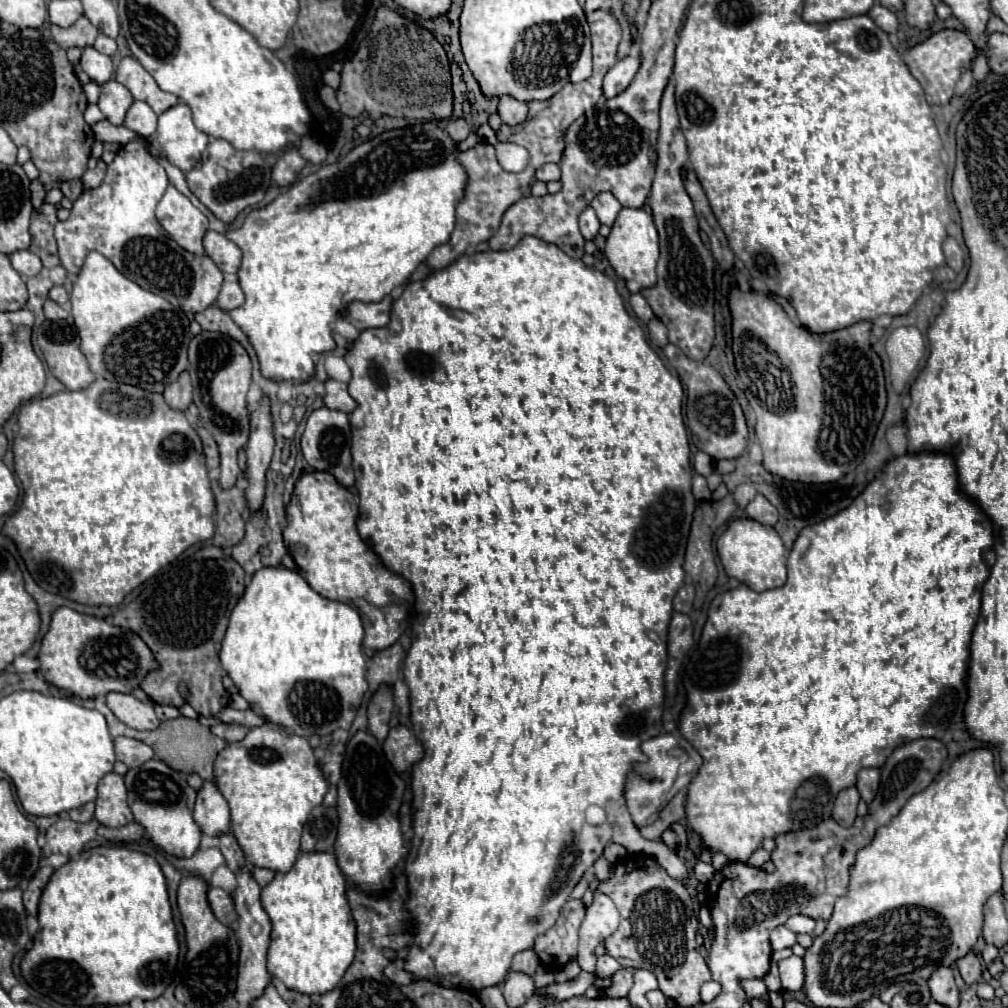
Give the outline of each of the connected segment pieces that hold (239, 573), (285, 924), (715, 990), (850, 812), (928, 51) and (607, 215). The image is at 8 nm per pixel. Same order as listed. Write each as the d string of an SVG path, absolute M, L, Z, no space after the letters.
M204 546L192 556L180 558L172 562L170 566L162 568L154 578L144 582L142 586L136 588L138 594L132 602L124 604L116 614L114 614L114 624L122 628L134 630L148 646L154 650L154 656L160 662L160 670L154 674L148 674L142 680L142 690L156 702L156 704L170 704L176 708L182 708L186 704L184 698L178 694L178 682L186 680L192 686L192 696L190 702L192 708L200 716L216 716L222 708L228 706L230 696L222 686L222 678L226 676L226 670L220 664L220 644L228 628L228 616L238 602L238 598L244 594L244 570L242 566L224 554L222 548L216 546Z
M302 852L290 872L278 872L274 880L262 888L262 906L272 920L272 940L268 948L268 970L290 990L302 994L324 994L332 990L348 970L356 954L356 926L346 898L346 878L340 872L332 852Z
M710 980L702 988L702 1002L712 1002L718 994L720 994L720 984L714 982L714 980Z
M846 788L838 794L834 808L832 808L832 818L840 824L840 826L852 826L854 818L856 818L856 806L858 806L858 790L856 788Z
M940 30L940 32L932 34L926 42L922 42L916 48L904 52L904 62L906 62L908 70L912 72L912 76L922 84L922 88L928 96L928 102L944 106L954 94L954 86L956 86L956 82L962 74L962 68L966 68L970 64L972 56L976 56L978 52L980 50L972 46L966 32Z
M610 192L598 194L598 196L592 200L590 206L594 208L594 212L596 212L600 224L606 224L606 226L612 226L614 220L618 218L618 212L622 210L620 202L618 202Z

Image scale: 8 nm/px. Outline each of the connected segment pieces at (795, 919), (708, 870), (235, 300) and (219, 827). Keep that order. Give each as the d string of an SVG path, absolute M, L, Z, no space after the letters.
M800 914L788 918L788 922L786 922L786 928L792 930L794 934L810 934L814 930L814 926L816 926L816 922L812 918L806 918Z
M698 862L696 868L694 868L694 876L700 880L700 882L708 882L712 876L714 876L714 866L712 864L704 864L704 862Z
M226 282L220 290L220 296L218 296L218 306L222 310L232 310L232 308L238 308L244 304L244 292L240 288L238 282Z
M204 782L198 790L194 820L202 826L202 832L210 836L230 830L230 808L214 782Z

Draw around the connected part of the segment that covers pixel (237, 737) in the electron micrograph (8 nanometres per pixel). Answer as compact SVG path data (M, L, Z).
M226 724L224 726L224 738L228 742L240 742L248 734L248 726L238 726L238 724Z

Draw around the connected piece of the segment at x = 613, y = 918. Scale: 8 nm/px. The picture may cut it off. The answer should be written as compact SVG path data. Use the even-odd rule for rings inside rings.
M606 894L594 896L594 902L586 908L584 922L579 929L578 964L584 972L594 974L594 986L600 990L606 990L612 986L612 978L598 976L596 974L596 960L594 950L601 944L604 938L612 935L618 928L620 914L606 898Z

